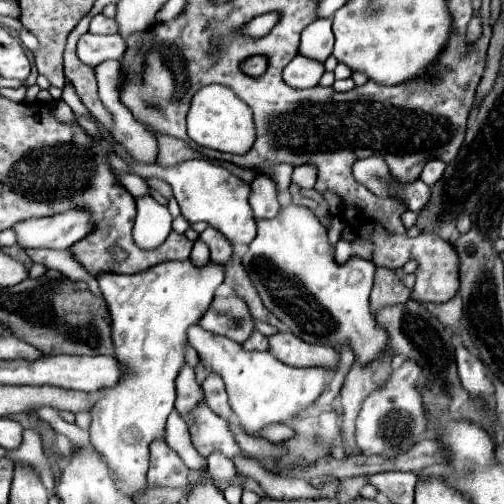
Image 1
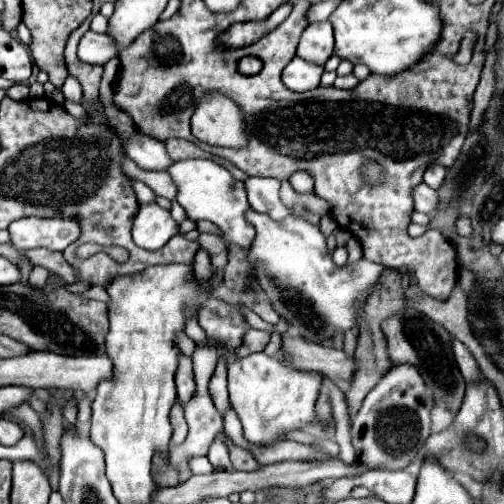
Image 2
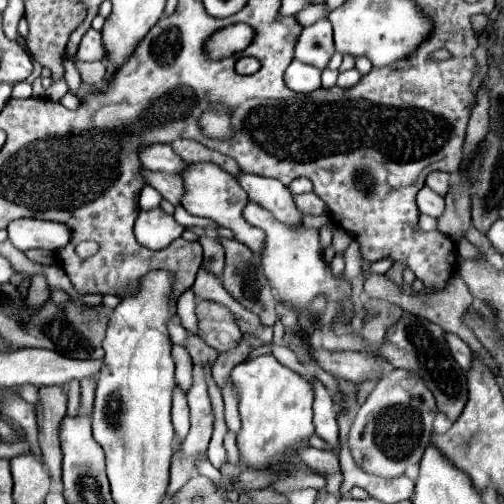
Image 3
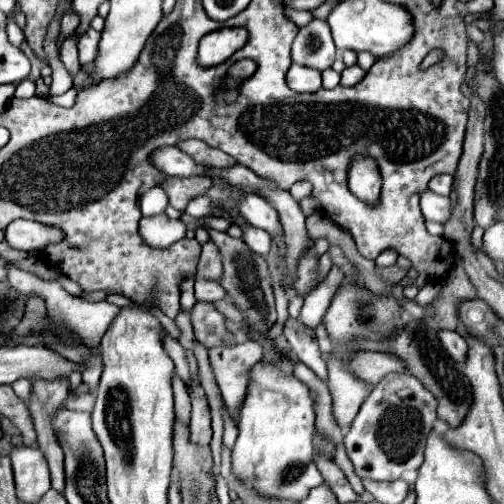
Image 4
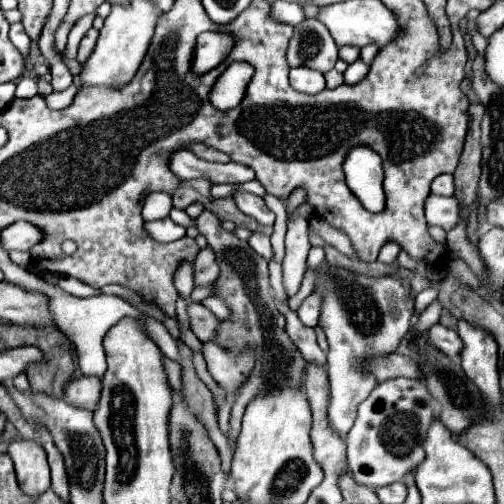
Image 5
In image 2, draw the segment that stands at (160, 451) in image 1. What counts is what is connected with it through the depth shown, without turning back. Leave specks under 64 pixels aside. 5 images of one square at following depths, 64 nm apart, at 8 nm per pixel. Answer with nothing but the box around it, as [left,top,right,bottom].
[152,452,180,486]

